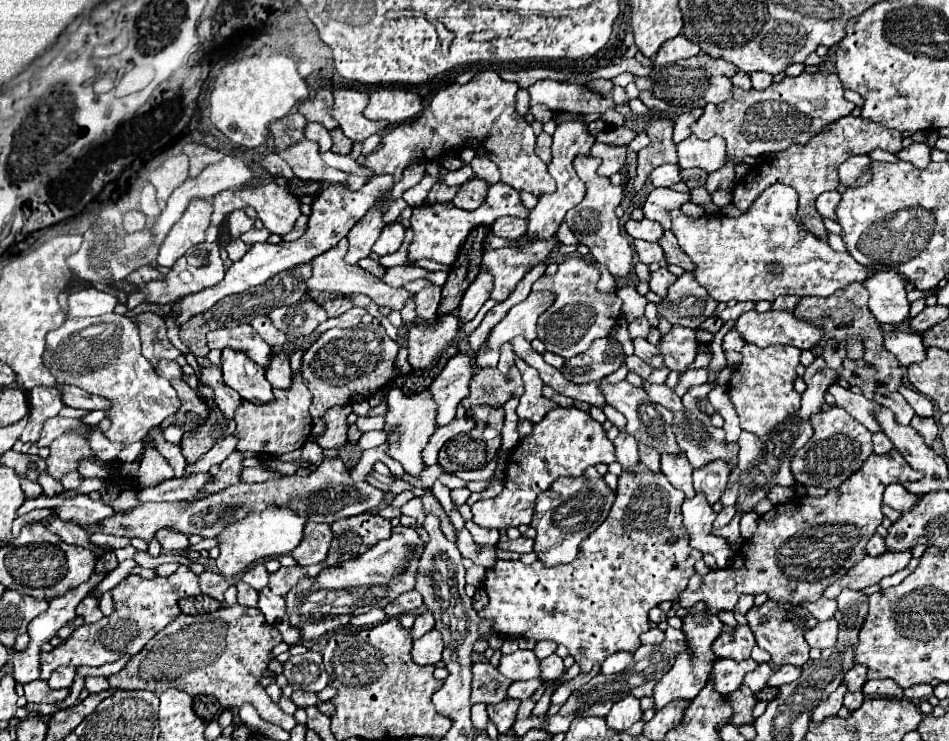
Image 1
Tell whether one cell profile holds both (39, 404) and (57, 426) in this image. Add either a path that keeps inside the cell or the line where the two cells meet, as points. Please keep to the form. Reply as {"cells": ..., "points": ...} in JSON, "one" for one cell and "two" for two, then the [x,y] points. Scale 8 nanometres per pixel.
{"cells":"two","points":[[36,443],[39,440],[41,429],[44,427],[44,422],[46,422],[46,420],[52,419],[54,416],[59,416]]}

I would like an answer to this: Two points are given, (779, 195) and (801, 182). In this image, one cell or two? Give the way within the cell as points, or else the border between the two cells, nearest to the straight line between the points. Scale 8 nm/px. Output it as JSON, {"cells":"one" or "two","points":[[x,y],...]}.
{"cells":"two","points":[[744,213],[748,212],[756,198],[761,196],[761,193],[768,186],[777,183],[785,184],[794,188],[799,196],[797,213],[804,227]]}

